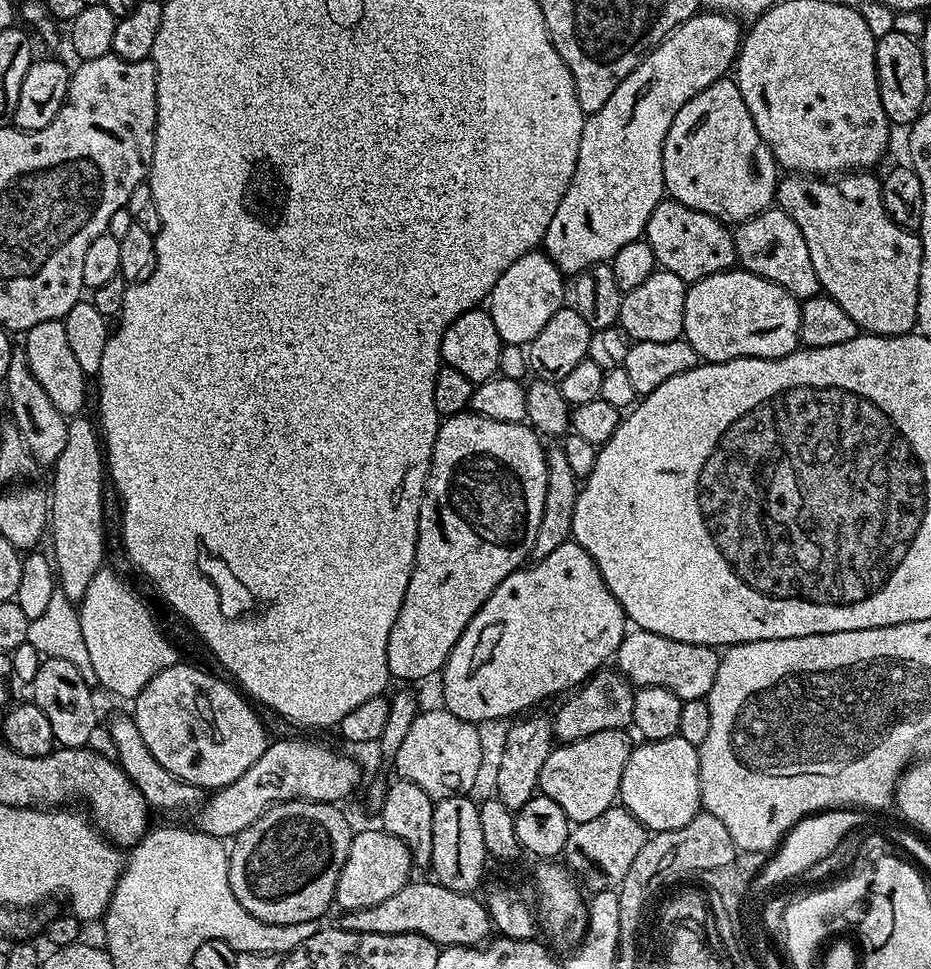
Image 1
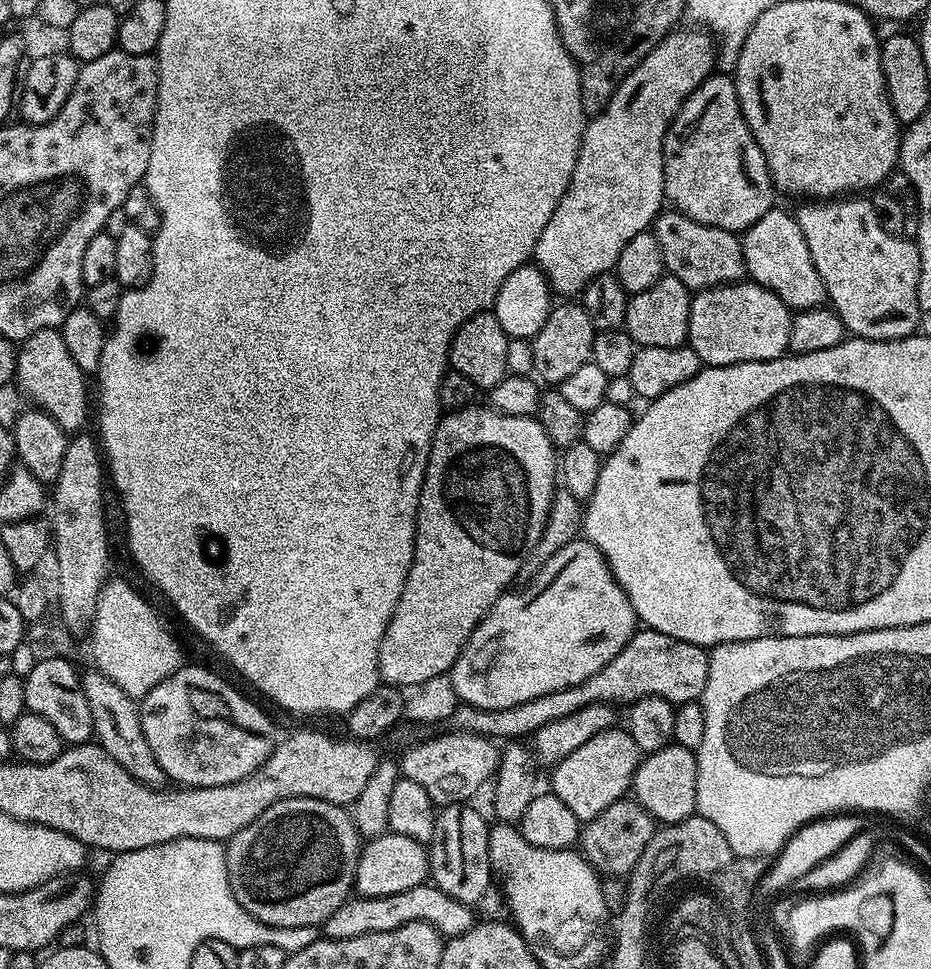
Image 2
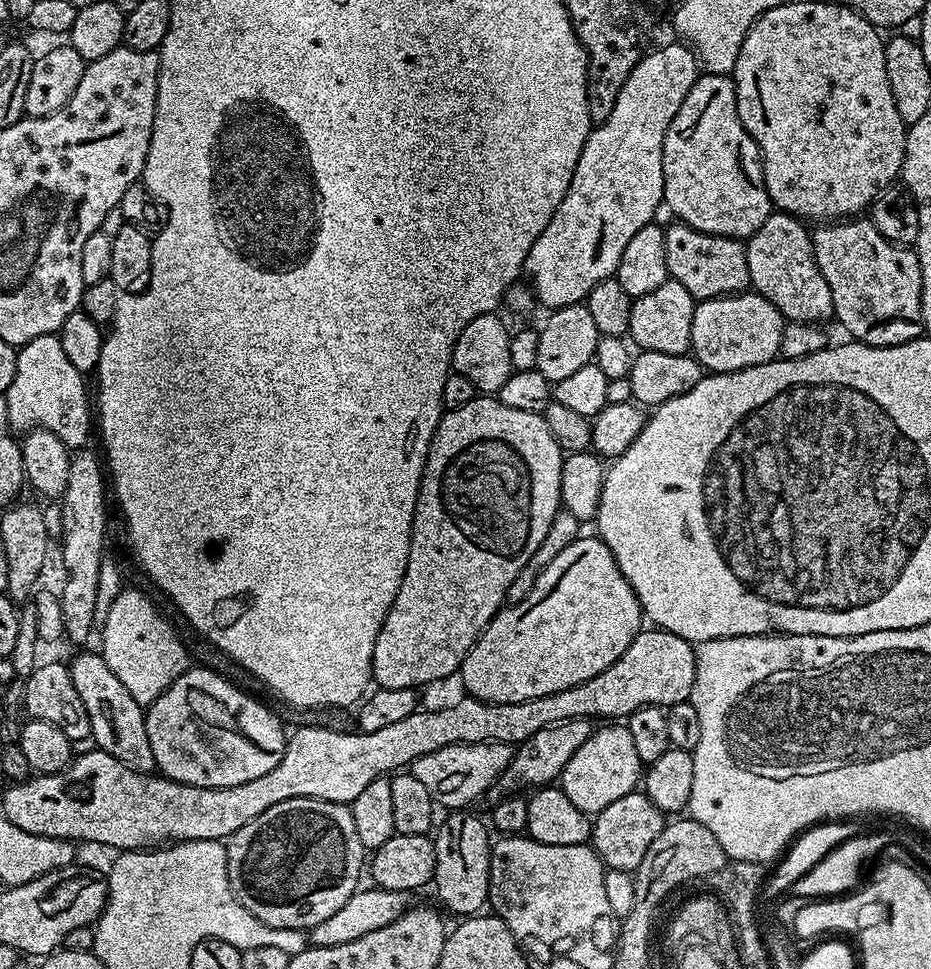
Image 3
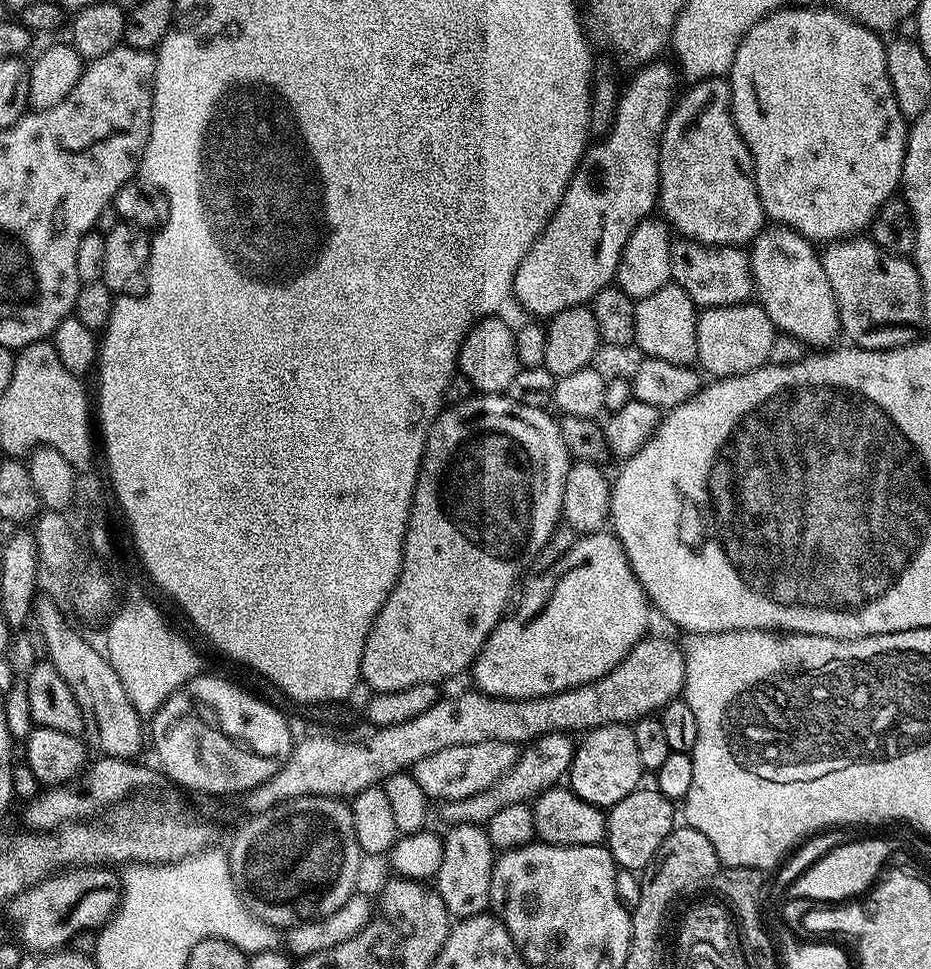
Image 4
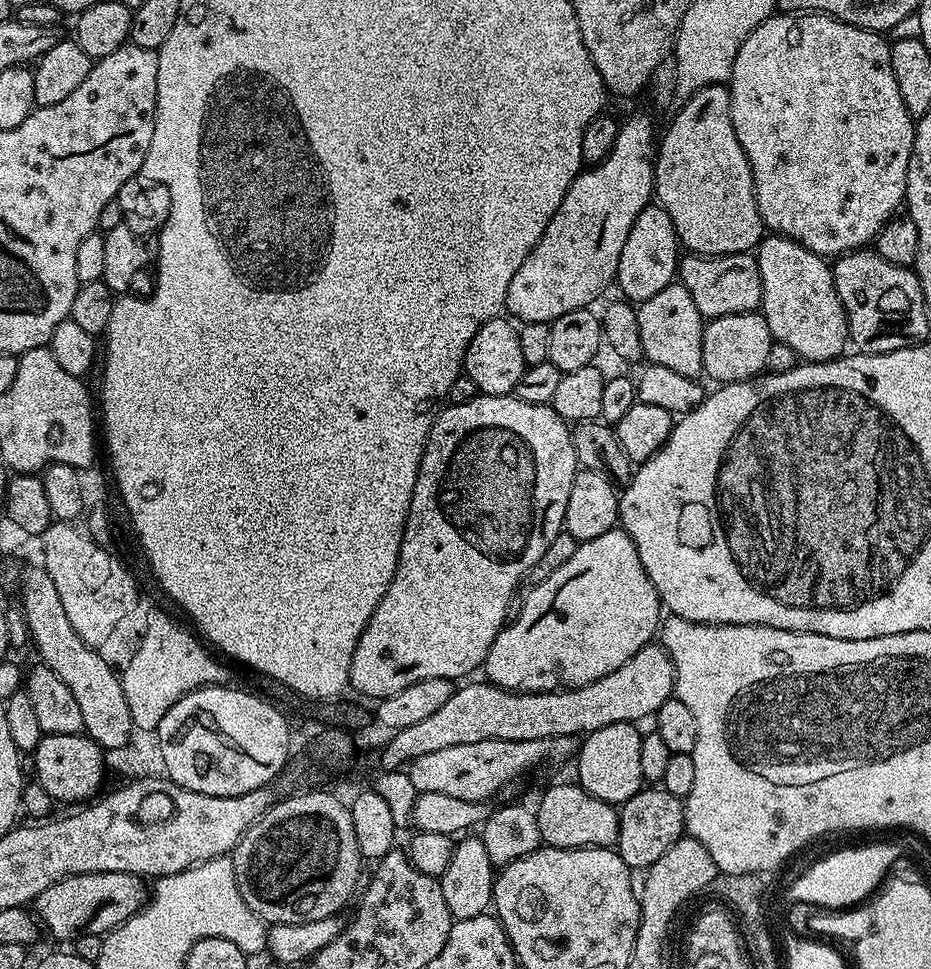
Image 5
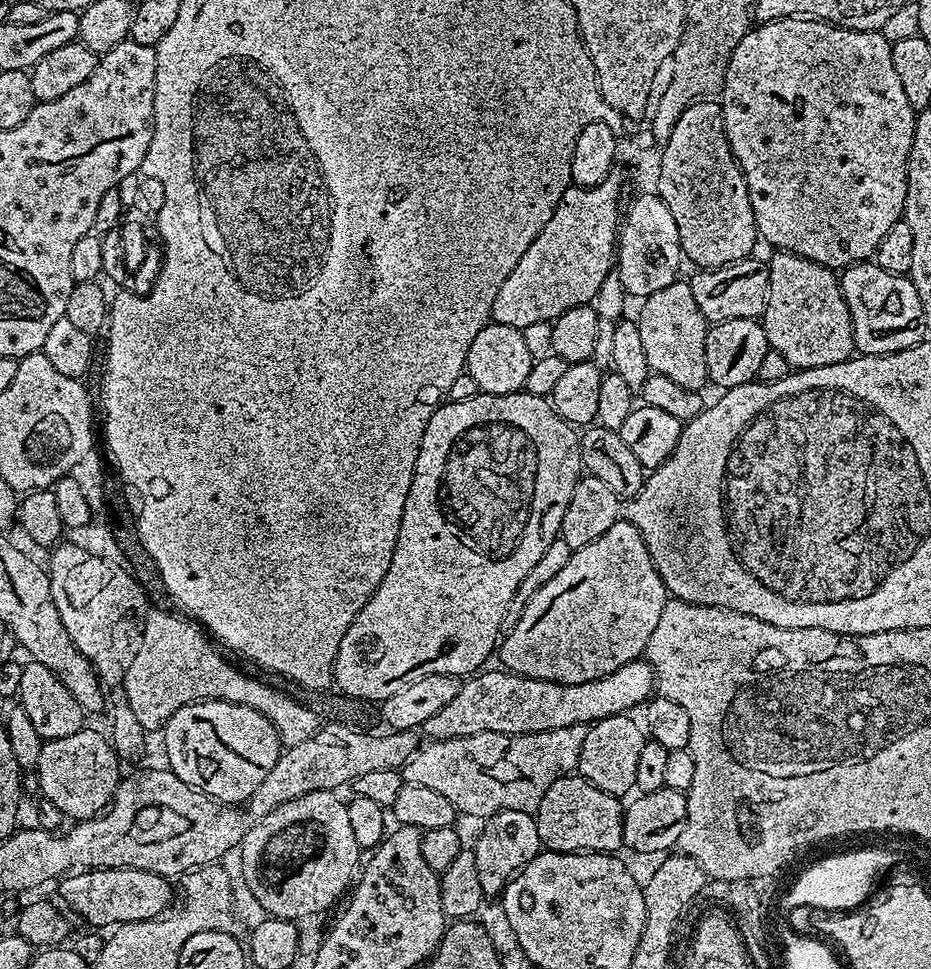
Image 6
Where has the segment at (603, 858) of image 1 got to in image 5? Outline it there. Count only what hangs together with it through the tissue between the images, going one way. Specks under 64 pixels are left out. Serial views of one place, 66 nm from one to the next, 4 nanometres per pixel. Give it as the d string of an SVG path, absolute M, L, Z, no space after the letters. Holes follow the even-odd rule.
M644 786L635 792L625 804L619 805L620 825L618 838L614 845L620 853L622 862L626 862L629 870L647 870L670 846L685 835L684 800L670 794L662 786Z

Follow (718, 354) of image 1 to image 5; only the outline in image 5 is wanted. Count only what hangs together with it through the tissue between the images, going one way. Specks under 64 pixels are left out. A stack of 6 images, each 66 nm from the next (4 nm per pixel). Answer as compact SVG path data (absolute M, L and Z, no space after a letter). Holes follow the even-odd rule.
M759 311L726 314L722 318L708 320L702 338L703 375L712 380L720 380L716 382L721 385L753 379L765 371L766 354L770 354L772 343L774 341L770 330Z

